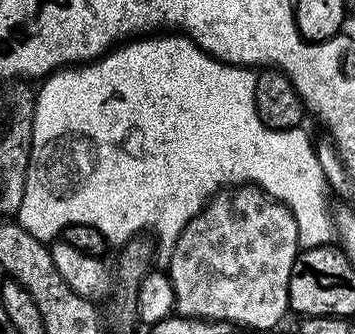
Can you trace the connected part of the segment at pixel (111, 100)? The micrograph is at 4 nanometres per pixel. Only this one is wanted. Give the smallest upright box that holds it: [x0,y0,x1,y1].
[18,32,334,256]

